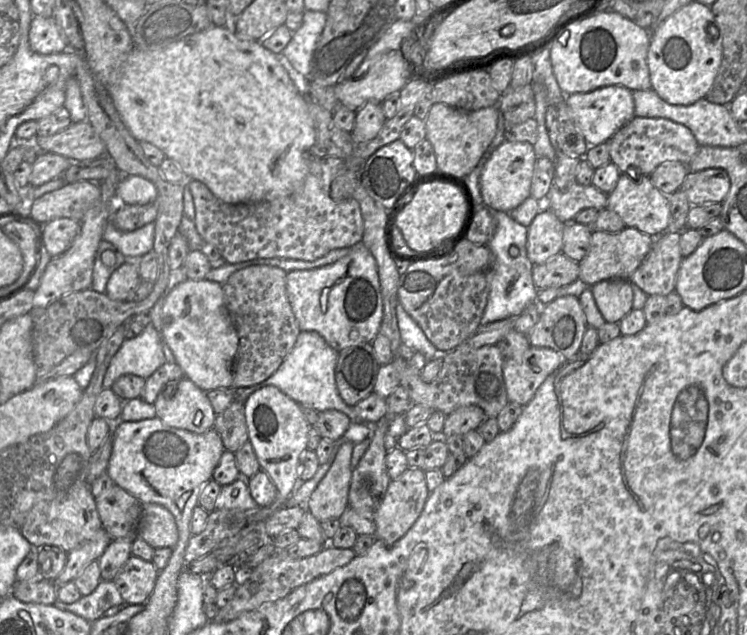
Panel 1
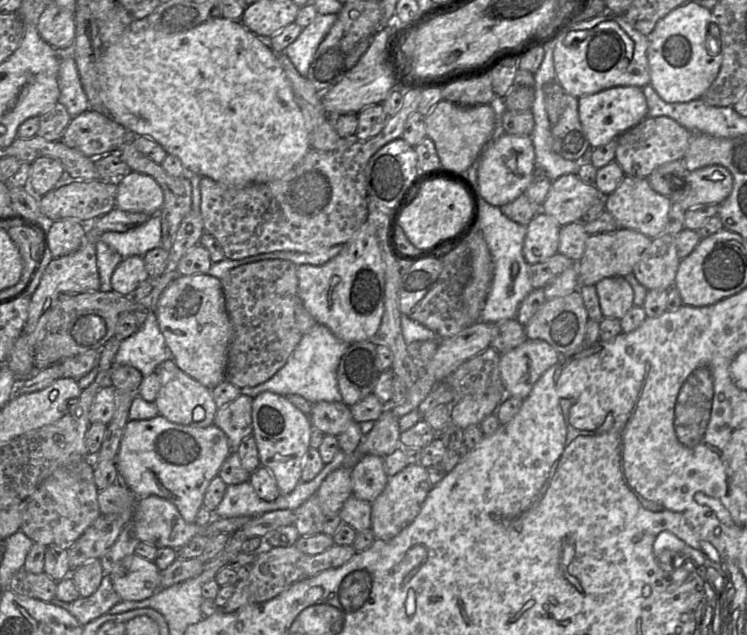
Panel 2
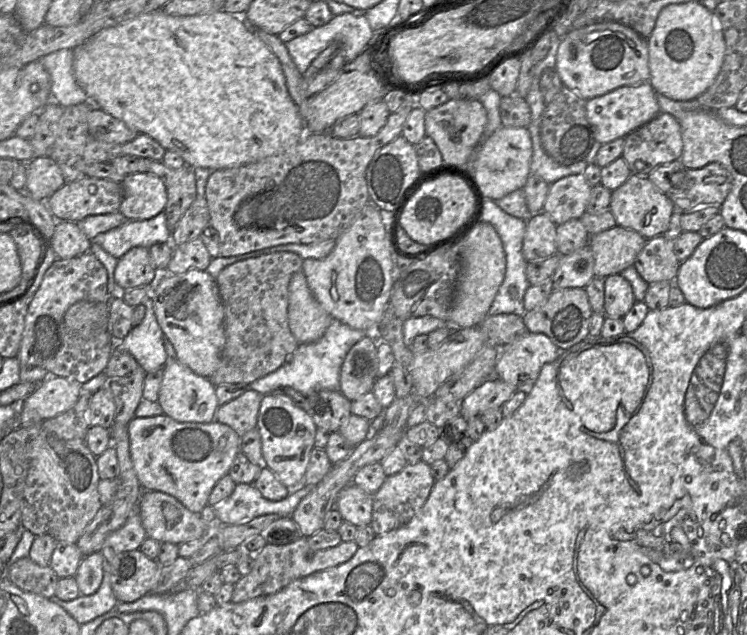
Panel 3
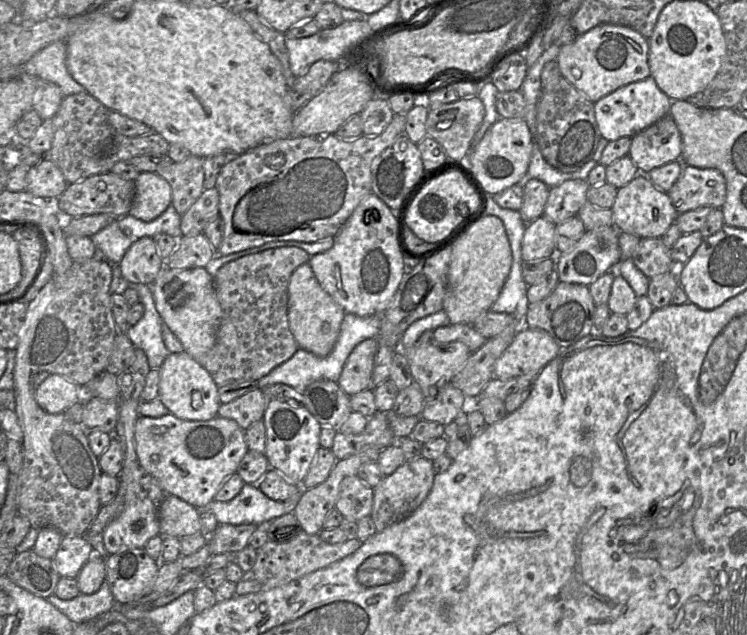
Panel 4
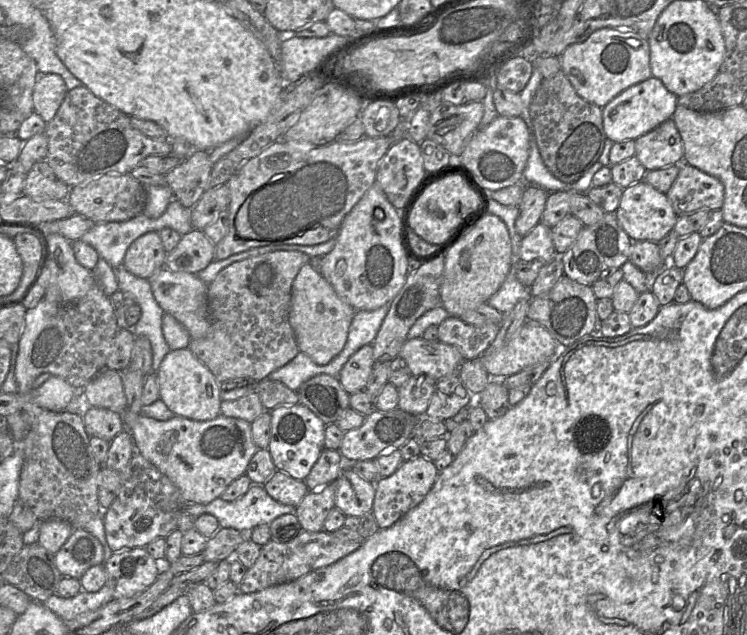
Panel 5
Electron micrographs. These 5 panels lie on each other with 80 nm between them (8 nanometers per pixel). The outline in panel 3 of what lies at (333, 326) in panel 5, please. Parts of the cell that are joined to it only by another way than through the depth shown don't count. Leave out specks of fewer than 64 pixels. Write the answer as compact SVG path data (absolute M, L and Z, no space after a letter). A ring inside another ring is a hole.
M302 270L293 274L289 283L288 320L298 344L309 344L319 340L332 319L314 298Z

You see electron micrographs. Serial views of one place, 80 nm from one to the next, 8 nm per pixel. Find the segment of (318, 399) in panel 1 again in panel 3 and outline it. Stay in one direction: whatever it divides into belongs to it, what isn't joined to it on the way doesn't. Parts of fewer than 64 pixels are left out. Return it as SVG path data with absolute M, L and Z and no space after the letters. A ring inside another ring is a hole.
M332 319L319 340L309 344L299 344L291 357L280 368L249 384L249 390L268 395L280 388L290 387L304 396L309 396L320 389L340 392L340 372L348 351L359 340L372 333L353 329L337 319Z

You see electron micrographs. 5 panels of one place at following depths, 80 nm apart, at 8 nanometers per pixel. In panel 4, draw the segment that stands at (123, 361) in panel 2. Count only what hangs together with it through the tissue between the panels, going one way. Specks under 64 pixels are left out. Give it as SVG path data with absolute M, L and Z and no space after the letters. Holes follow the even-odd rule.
M128 284L128 286L137 291L139 301L144 306L144 314L135 325L128 327L126 335L136 349L144 351L150 369L160 370L171 353L184 352L183 346L158 313L151 285Z

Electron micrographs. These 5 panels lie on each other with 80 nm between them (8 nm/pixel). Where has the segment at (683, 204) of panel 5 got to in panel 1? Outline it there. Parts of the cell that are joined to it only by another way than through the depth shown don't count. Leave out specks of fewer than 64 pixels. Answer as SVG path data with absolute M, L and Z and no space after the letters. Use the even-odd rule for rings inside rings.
M721 168L689 171L679 189L685 193L691 206L722 203L730 189L730 178L727 172Z

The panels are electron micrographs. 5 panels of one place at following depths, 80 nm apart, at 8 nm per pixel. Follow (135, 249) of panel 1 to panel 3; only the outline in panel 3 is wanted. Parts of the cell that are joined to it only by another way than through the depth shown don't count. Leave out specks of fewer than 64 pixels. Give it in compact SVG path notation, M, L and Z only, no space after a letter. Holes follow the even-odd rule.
M164 210L147 220L129 220L100 233L92 239L115 258L121 258L134 247L149 248L155 243L171 241Z

